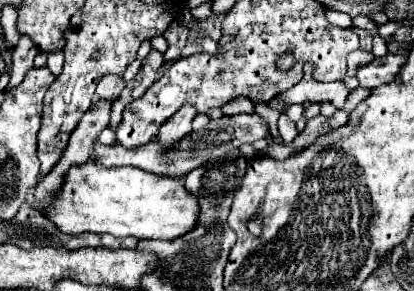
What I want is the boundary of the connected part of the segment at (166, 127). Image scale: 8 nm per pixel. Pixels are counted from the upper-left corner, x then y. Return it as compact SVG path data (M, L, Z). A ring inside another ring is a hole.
M182 105L178 113L174 113L162 127L158 133L158 139L162 145L172 145L176 141L180 141L182 137L192 133L192 119L196 117L196 109L192 109L192 105Z

